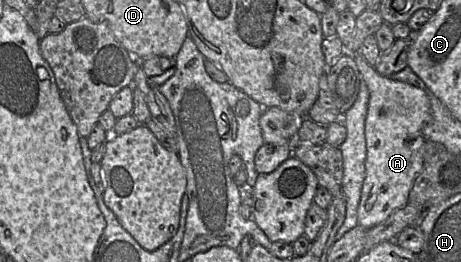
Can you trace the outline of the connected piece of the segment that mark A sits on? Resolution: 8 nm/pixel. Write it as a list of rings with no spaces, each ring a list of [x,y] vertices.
[[[361,53],[351,55],[369,90],[365,120],[366,176],[357,216],[358,225],[370,230],[408,204],[410,190],[423,167],[423,147],[426,140],[422,130],[430,120],[431,104],[422,89],[382,76]]]

